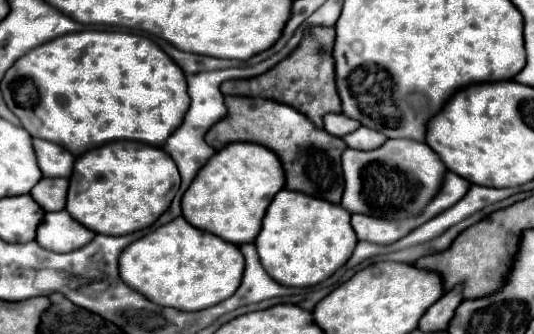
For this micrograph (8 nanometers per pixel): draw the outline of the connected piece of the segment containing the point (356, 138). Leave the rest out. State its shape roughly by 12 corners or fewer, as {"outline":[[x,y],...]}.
{"outline":[[361,125],[345,135],[345,143],[365,151],[381,147],[385,135]]}

